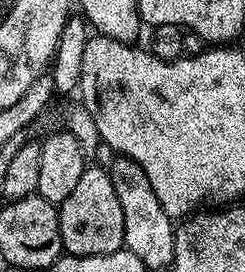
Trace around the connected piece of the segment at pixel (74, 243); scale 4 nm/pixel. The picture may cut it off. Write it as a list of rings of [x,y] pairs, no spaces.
[[[85,167],[78,186],[58,205],[60,233],[64,252],[70,256],[105,256],[124,248],[124,227],[122,226],[122,205],[114,190],[111,171]]]

